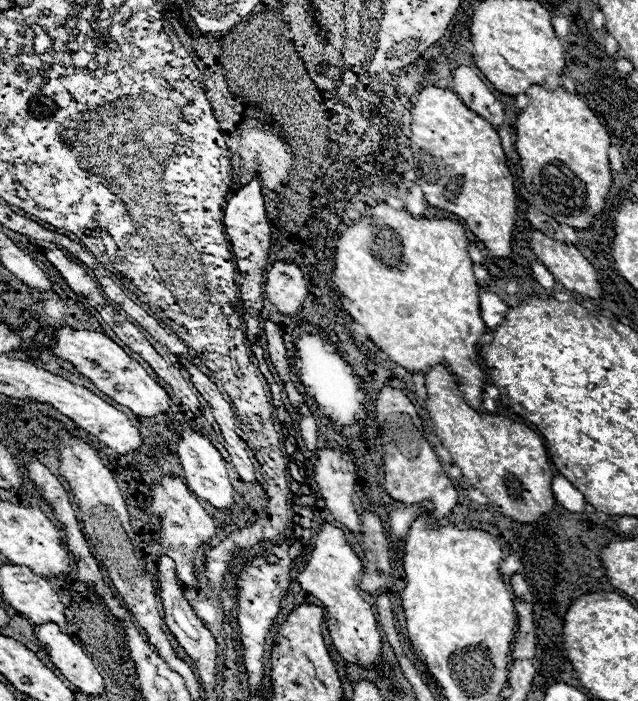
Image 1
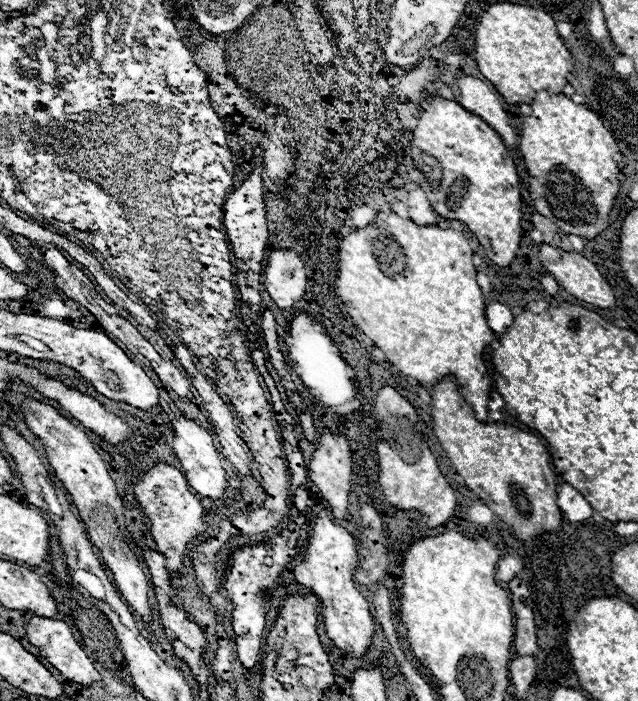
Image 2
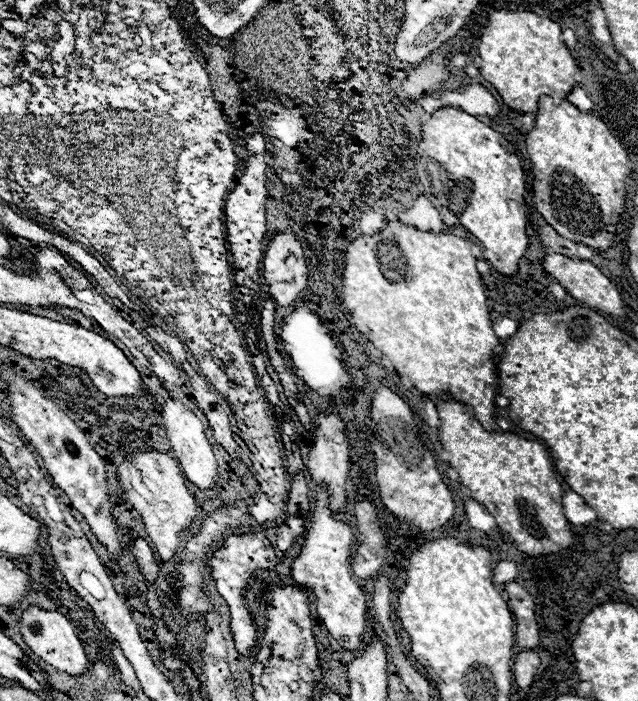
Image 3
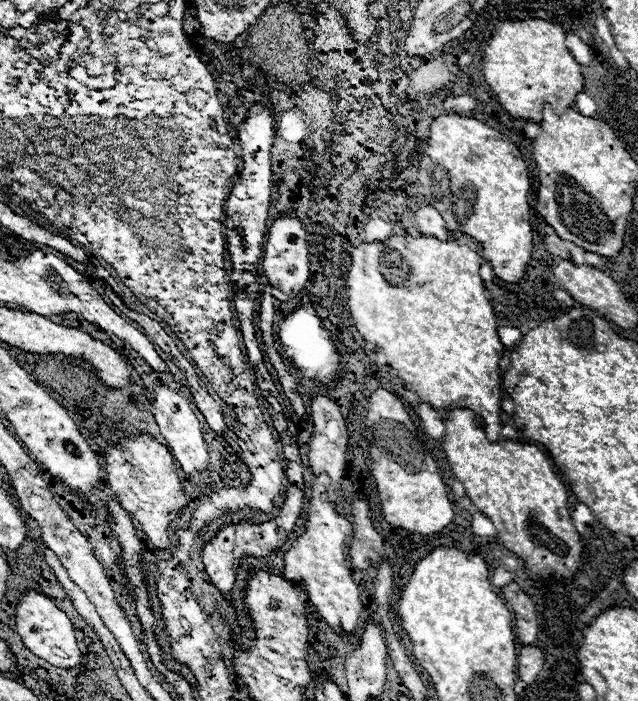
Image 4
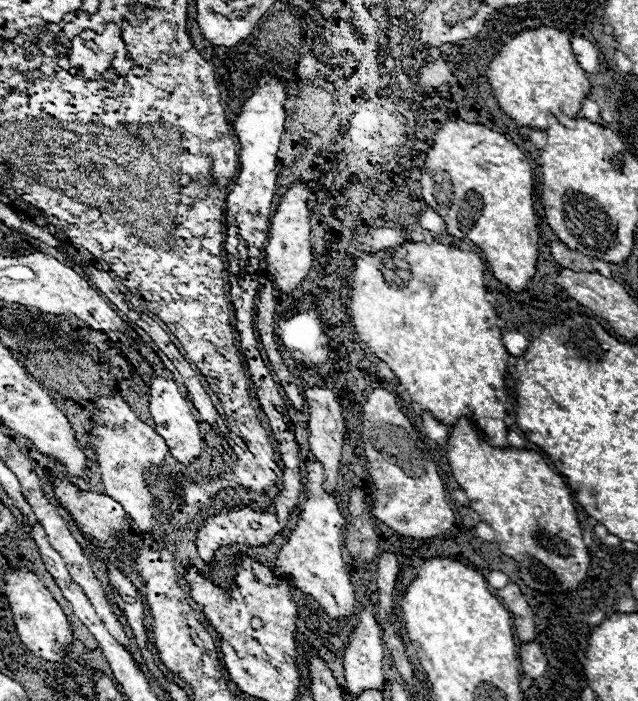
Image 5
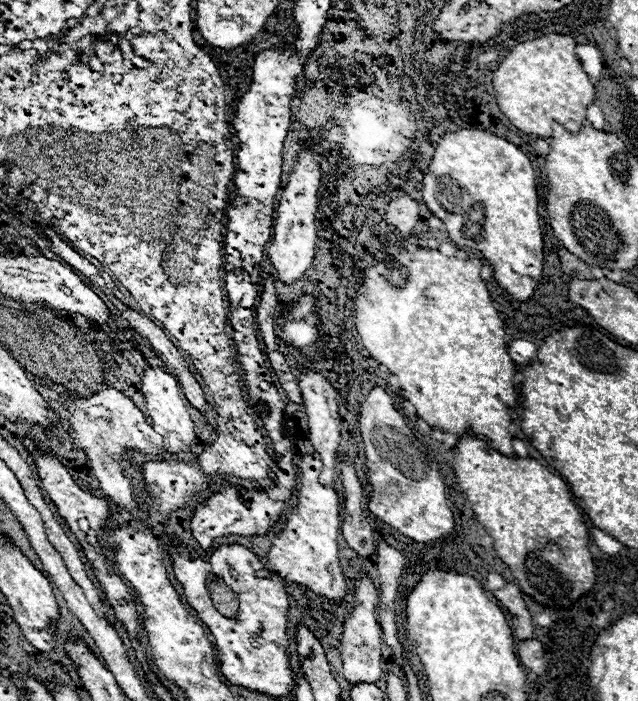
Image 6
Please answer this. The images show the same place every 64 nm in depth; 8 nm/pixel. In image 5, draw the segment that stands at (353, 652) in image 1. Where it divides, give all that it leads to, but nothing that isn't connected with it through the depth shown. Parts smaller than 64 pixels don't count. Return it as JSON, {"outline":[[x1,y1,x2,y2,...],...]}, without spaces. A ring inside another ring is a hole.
{"outline":[[306,460,306,492,304,502,300,506,300,512,296,516,296,524,286,538,286,542,280,546,280,552,276,556,276,576,288,580,290,584,298,586,302,592,308,592,320,602,320,606,332,616,332,618,344,618,352,616,354,612,354,588,350,584,350,576,344,568,342,560,342,544,344,544,344,524,336,498,328,494,322,488,324,470,318,460]]}

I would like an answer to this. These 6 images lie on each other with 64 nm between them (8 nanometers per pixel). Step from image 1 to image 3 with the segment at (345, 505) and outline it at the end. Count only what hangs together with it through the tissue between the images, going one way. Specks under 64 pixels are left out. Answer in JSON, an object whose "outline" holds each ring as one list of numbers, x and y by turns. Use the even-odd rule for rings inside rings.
{"outline":[[326,410,324,414,318,414,316,418,316,432,314,432,314,446,308,454,308,470,310,476,316,482,326,482,328,484,328,492,330,492,330,508,334,512,338,512,344,502,346,502,346,494,344,494,344,486,346,486,346,478,348,478,348,436,346,436,346,426,340,418,338,412,330,412]]}

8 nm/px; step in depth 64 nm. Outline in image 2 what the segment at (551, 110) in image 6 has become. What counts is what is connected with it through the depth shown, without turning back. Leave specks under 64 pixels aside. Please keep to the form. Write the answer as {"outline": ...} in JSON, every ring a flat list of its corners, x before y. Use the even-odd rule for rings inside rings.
{"outline":[[492,4,482,14,476,26,476,62,478,62,478,70,482,72,482,76,494,84,494,88,500,92,500,96,508,104,514,104,514,106,518,104,530,106,536,92,540,90,552,92,552,96,556,96,556,92,562,94,564,86,568,84,568,76,574,70,572,54,568,52,562,38,558,36,556,22,552,20,552,16,536,8,518,6,518,4]]}

